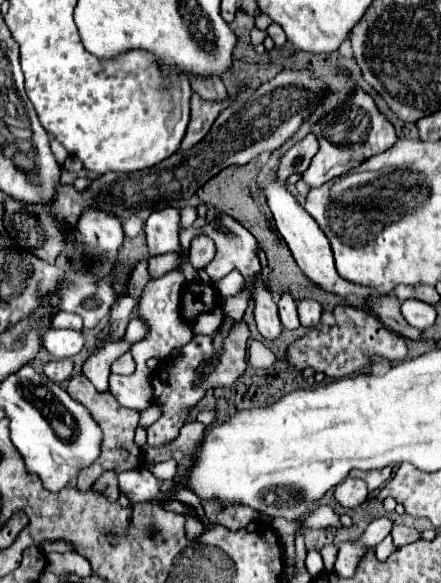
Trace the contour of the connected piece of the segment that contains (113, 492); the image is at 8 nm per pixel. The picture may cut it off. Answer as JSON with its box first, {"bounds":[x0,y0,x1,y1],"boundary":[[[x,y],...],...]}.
{"bounds":[92,473,120,503],"boundary":[[[104,473],[92,487],[92,491],[98,495],[98,497],[104,497],[106,501],[114,503],[118,497],[120,497],[120,489],[118,489],[118,479],[114,473]]]}

